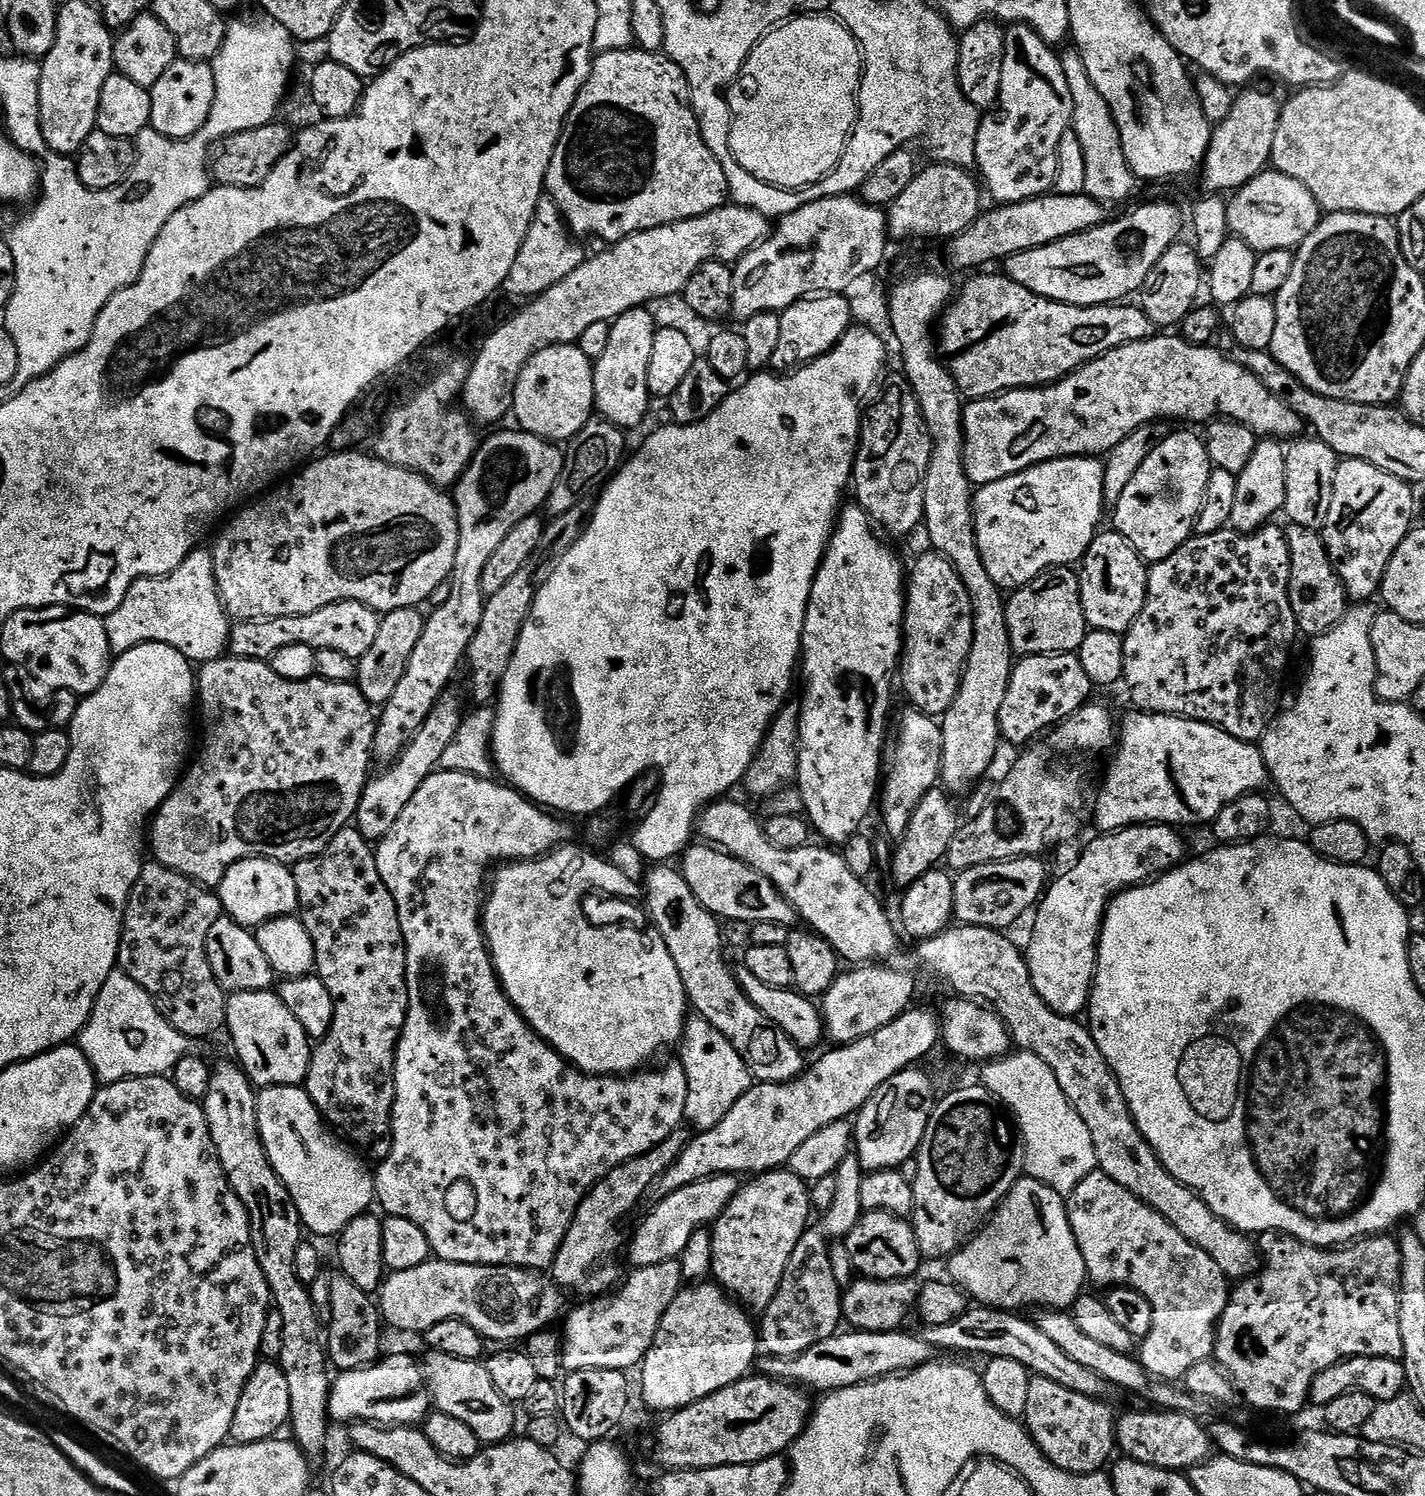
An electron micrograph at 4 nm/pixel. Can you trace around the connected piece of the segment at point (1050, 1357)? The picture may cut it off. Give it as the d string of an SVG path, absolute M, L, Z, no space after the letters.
M972 1306L962 1318L954 1318L954 1322L946 1322L946 1326L925 1327L922 1335L938 1350L969 1352L983 1358L1014 1358L1014 1362L1022 1362L1033 1376L1050 1378L1050 1382L1058 1382L1058 1386L1066 1386L1066 1390L1074 1390L1074 1394L1086 1394L1086 1398L1107 1401L1108 1395L1113 1395L1113 1386L1106 1378L1073 1362L1031 1319L1024 1317L1023 1320L1020 1316L1023 1315L1012 1310Z

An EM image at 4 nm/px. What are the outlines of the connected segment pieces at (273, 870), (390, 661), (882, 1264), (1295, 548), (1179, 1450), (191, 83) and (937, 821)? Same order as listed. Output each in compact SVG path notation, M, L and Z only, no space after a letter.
M246 858L242 862L234 862L234 866L224 872L218 895L221 909L249 930L255 930L274 918L291 916L300 907L292 868L266 858Z
M403 608L383 613L378 635L374 637L370 650L366 650L366 654L360 656L356 665L354 681L372 705L383 706L390 702L398 682L402 682L402 674L406 674L410 654L414 654L414 646L418 646L418 638L422 638L425 619L425 613L420 608Z
M865 1211L858 1226L845 1236L843 1244L850 1254L853 1269L865 1280L910 1280L922 1265L920 1247L911 1219L889 1212Z
M1289 523L1284 528L1284 533L1286 534L1286 546L1290 546L1290 586L1288 587L1290 606L1294 610L1297 629L1303 635L1305 632L1308 638L1315 638L1326 634L1342 619L1344 613L1350 607L1350 601L1346 590L1342 586L1342 582L1338 578L1338 574L1334 570L1334 566L1330 562L1328 551L1324 545L1323 535L1315 528L1298 526L1294 523Z
M1148 1410L1152 1412L1128 1412L1121 1415L1116 1422L1116 1446L1127 1459L1142 1462L1146 1466L1154 1466L1162 1470L1183 1473L1194 1466L1203 1464L1213 1455L1214 1445L1209 1429L1203 1428L1201 1421L1194 1416L1181 1412L1166 1412L1163 1410Z
M177 59L158 78L156 85L150 89L152 93L152 105L150 106L151 127L158 130L171 140L190 138L202 130L206 118L210 118L210 110L214 106L214 74L211 63L203 60Z
M943 787L931 788L926 798L918 802L914 814L910 814L910 826L906 826L906 834L895 841L896 852L894 848L890 856L892 880L897 884L897 889L909 888L918 878L922 878L922 874L933 871L939 860L941 863L947 857L950 842L962 823L962 816L956 813L951 799L953 797Z

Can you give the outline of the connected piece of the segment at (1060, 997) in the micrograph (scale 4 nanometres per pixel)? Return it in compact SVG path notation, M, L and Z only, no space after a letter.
M1135 824L1132 828L1097 835L1097 840L1083 845L1077 864L1059 873L1045 887L1034 912L1036 921L1032 924L1026 959L1034 990L1050 1010L1076 1018L1087 1009L1104 911L1124 889L1146 884L1184 863L1184 840L1176 832L1179 831L1171 824Z

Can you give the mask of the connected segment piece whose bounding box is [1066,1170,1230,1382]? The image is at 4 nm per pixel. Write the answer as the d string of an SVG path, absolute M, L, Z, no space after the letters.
M1091 1172L1072 1192L1067 1193L1068 1217L1074 1230L1074 1238L1078 1242L1078 1250L1082 1250L1082 1258L1086 1262L1088 1280L1103 1286L1127 1286L1136 1289L1145 1296L1154 1310L1154 1326L1150 1326L1150 1334L1139 1341L1138 1359L1140 1365L1153 1377L1169 1382L1180 1382L1190 1366L1198 1366L1198 1362L1213 1359L1216 1350L1216 1323L1228 1305L1230 1281L1222 1274L1214 1258L1206 1254L1206 1250L1198 1250L1194 1242L1182 1238L1162 1214L1158 1214L1146 1202L1142 1202L1126 1186L1118 1186L1114 1178L1105 1172Z

